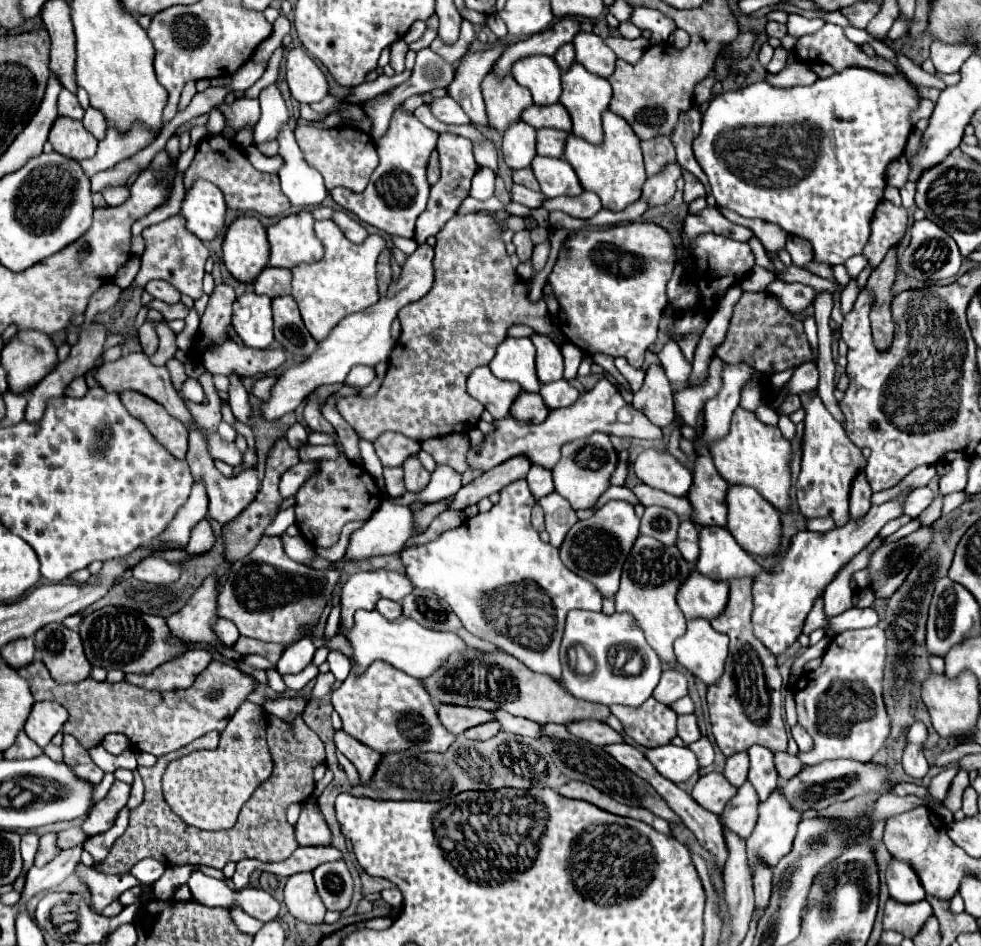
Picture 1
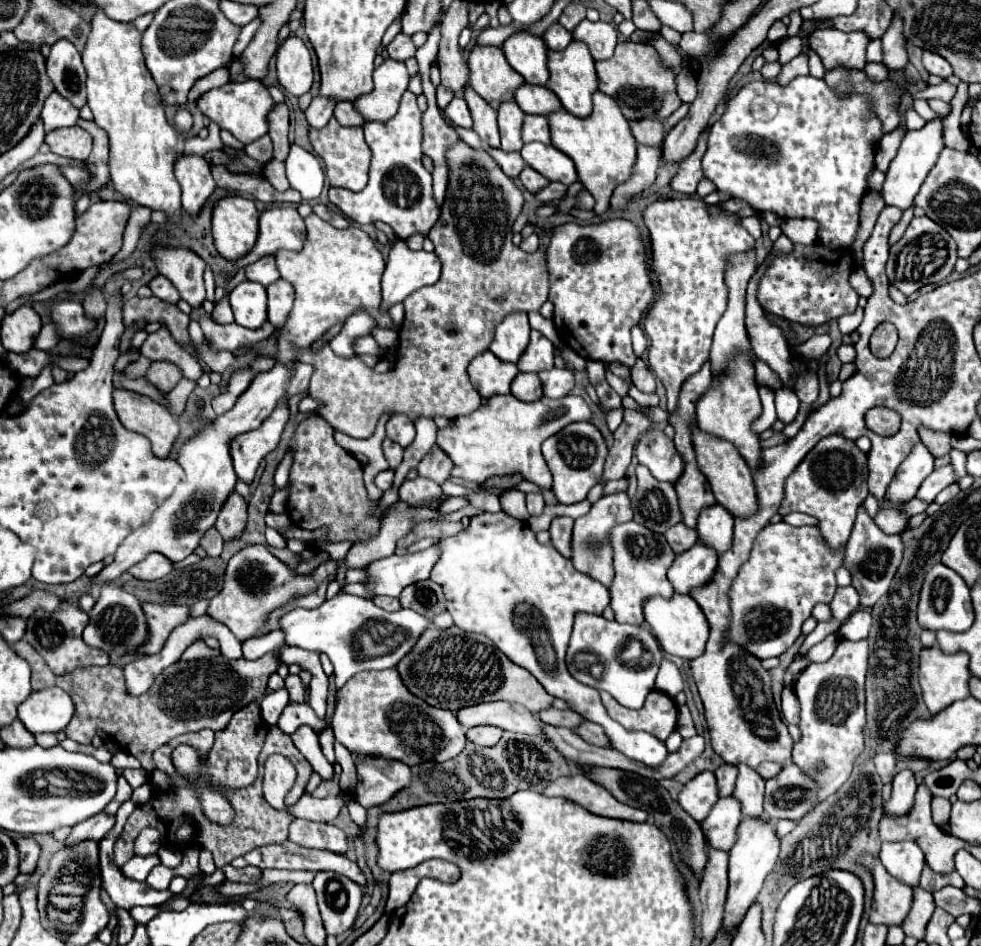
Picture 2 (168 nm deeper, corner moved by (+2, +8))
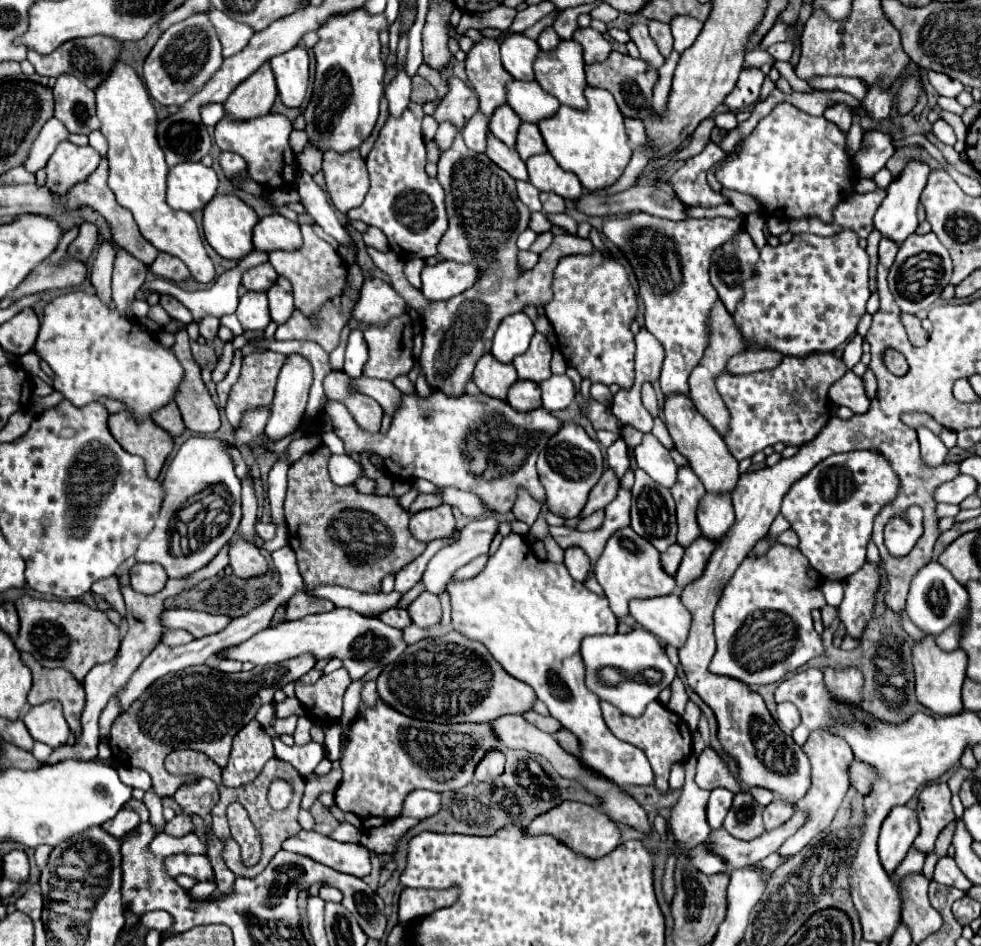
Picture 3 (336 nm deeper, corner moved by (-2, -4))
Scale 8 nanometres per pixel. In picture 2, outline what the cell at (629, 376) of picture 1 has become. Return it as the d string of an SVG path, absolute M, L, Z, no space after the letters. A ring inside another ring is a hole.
M639 358L637 364L631 368L631 378L633 378L633 384L641 390L641 392L647 392L647 394L653 394L655 392L655 376L651 374L651 370L647 368L647 364Z

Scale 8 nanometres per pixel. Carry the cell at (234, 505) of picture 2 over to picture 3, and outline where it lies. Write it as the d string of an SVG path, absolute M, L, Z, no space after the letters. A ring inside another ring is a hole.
M239 532L229 542L229 566L239 578L251 578L267 572L267 562L259 554L259 548L249 540L243 540Z

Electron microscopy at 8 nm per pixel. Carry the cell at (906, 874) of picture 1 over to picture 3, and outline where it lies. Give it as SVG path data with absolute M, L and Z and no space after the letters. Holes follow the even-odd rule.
M911 848L907 852L907 856L903 858L903 862L899 864L899 868L895 868L895 878L903 880L909 874L919 874L923 870L923 862L925 862L925 854L917 852L915 848Z

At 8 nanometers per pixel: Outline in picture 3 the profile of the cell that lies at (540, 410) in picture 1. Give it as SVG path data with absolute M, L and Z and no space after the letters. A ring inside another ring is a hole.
M517 380L507 396L507 402L515 408L515 410L523 410L523 412L531 412L537 410L541 406L541 392L539 386L531 380Z

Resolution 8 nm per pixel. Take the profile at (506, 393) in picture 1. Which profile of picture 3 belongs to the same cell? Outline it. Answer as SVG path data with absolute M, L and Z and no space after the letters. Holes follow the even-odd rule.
M491 354L481 356L475 366L475 372L473 372L473 382L477 384L477 388L483 394L495 396L499 400L507 400L507 392L515 380L517 380L515 366L501 364Z

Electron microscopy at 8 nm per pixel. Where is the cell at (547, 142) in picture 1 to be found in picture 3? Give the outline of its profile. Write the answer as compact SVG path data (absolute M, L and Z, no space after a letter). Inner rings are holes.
M529 122L521 124L519 136L517 136L517 152L519 152L521 160L527 160L533 154L547 152L543 136L541 136L537 124L529 124Z

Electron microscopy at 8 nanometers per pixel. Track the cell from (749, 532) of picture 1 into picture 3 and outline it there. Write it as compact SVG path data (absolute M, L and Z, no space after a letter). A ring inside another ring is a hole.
M683 394L667 396L663 412L675 448L689 460L693 472L705 484L705 490L711 494L733 494L733 488L741 478L739 462L731 456L725 440L715 432L715 428L711 428L711 424L707 424L707 420L697 412L697 408L691 404L691 398Z

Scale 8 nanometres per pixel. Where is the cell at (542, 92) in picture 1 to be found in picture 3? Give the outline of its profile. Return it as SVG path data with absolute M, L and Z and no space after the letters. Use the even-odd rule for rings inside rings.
M513 34L511 38L505 38L501 42L501 60L505 70L515 78L523 82L535 80L533 62L535 56L541 52L535 40L529 40L523 34Z

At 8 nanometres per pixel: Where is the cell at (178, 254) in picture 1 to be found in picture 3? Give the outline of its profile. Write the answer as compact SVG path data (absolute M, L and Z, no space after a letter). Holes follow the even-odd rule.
M205 316L203 320L199 320L199 330L201 330L201 336L211 340L217 336L217 328L219 328L219 320L215 316Z

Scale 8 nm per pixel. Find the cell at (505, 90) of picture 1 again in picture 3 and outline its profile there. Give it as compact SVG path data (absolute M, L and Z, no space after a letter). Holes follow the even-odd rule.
M483 38L481 42L477 42L467 52L465 70L467 70L469 84L475 88L479 96L481 112L485 116L491 116L499 106L505 104L507 84L513 82L499 60L497 40Z

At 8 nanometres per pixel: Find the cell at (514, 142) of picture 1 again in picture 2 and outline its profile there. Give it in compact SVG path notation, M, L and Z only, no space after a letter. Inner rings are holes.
M505 102L497 108L497 122L501 132L501 148L505 152L519 152L523 148L521 140L521 124L523 112L515 102Z

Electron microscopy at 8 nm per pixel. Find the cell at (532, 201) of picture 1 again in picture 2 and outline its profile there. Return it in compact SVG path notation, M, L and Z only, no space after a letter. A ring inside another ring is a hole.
M551 182L547 188L543 188L543 192L537 192L535 196L541 200L541 202L551 202L551 200L559 200L567 194L567 186L565 184L559 184L559 182Z

